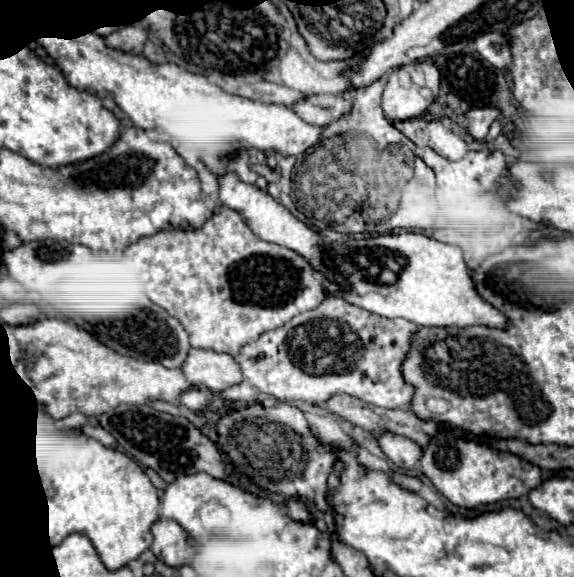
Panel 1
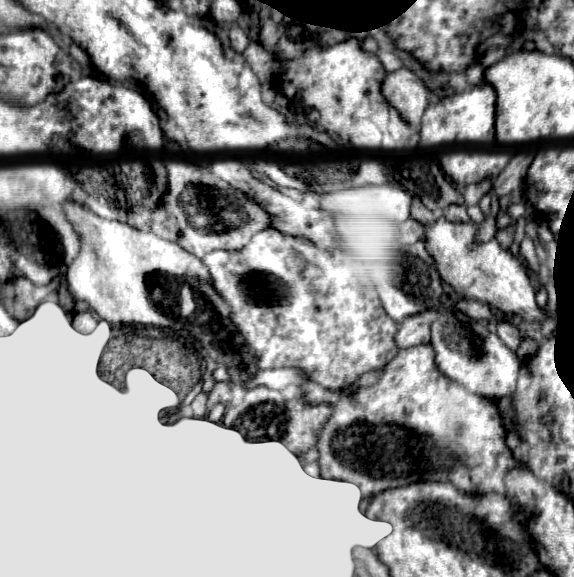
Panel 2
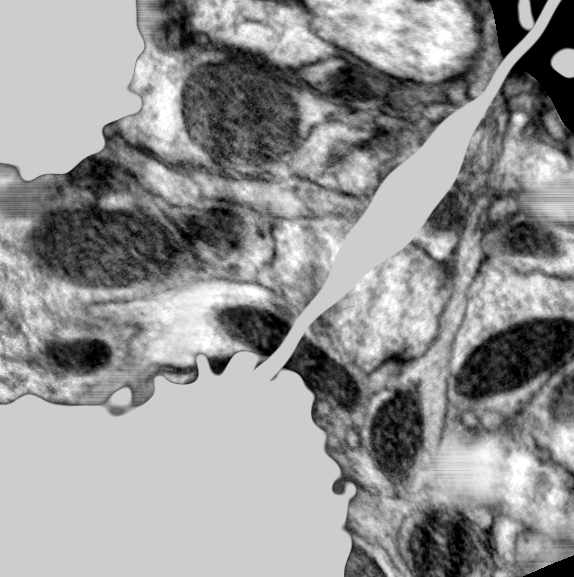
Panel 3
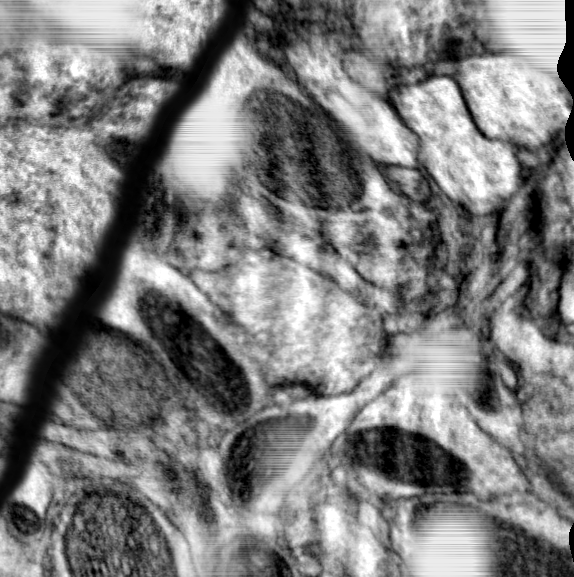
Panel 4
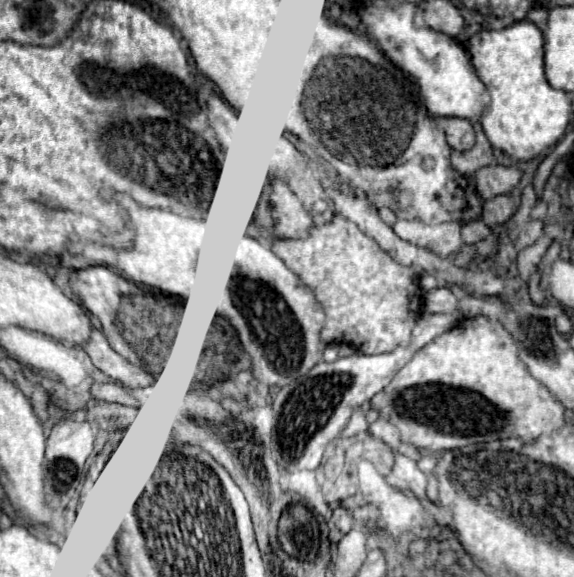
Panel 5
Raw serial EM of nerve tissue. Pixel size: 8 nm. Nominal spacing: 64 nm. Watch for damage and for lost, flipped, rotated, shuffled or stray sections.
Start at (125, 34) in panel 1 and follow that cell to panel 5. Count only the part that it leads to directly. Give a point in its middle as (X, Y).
(350, 552)

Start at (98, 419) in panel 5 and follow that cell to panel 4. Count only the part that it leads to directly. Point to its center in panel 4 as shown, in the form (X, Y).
(63, 461)

